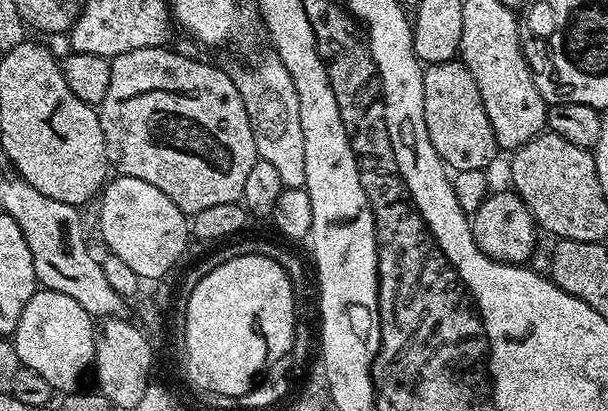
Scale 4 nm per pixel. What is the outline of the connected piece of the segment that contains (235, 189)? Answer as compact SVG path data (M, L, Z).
M172 47L126 51L111 62L110 87L106 87L106 99L98 106L111 168L119 176L142 179L158 187L185 215L218 207L218 203L239 202L250 167L258 158L254 132L233 74L175 53Z

